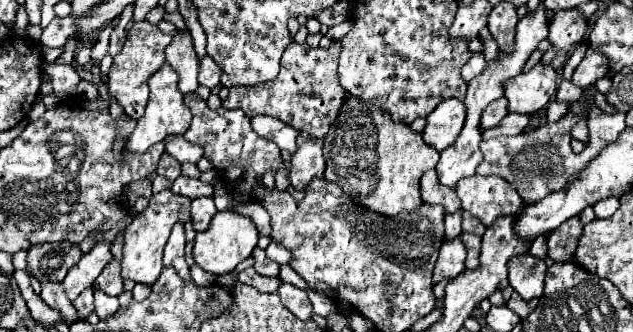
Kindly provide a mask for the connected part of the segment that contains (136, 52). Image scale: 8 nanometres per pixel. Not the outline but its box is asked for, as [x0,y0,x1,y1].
[109,20,171,120]

